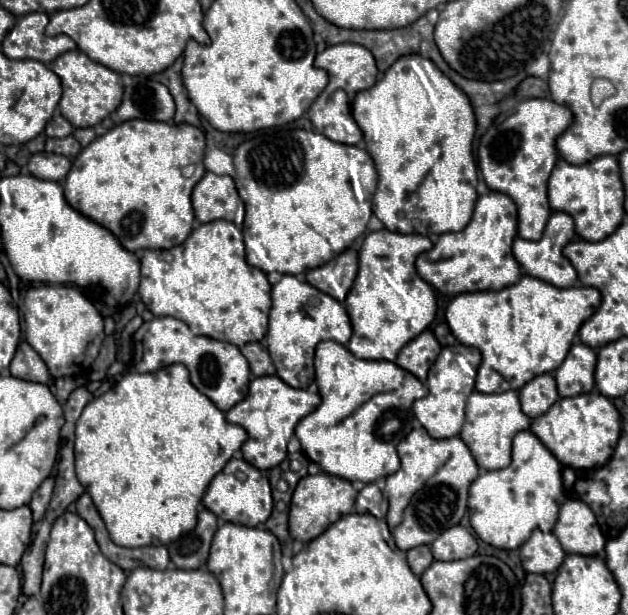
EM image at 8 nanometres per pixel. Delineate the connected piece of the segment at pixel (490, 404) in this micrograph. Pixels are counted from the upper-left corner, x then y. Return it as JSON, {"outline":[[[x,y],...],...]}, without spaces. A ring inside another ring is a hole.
{"outline":[[[472,391],[466,403],[466,423],[462,427],[460,437],[470,447],[478,467],[486,471],[504,469],[510,465],[514,435],[528,427],[530,427],[530,419],[520,409],[516,391],[504,391],[504,393],[492,393],[492,395]]]}

